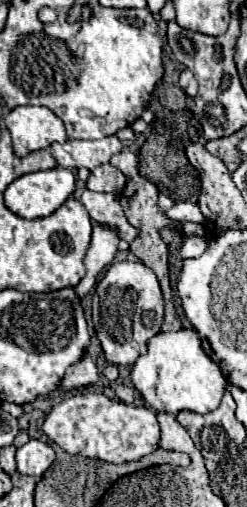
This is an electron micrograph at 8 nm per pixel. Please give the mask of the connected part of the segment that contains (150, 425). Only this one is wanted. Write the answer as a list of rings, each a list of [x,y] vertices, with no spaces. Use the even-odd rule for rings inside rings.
[[[82,393],[64,399],[48,413],[42,429],[46,437],[58,443],[64,451],[108,463],[126,463],[150,455],[158,449],[160,441],[160,427],[152,409],[126,405],[120,399],[108,399],[106,395],[96,393]]]

